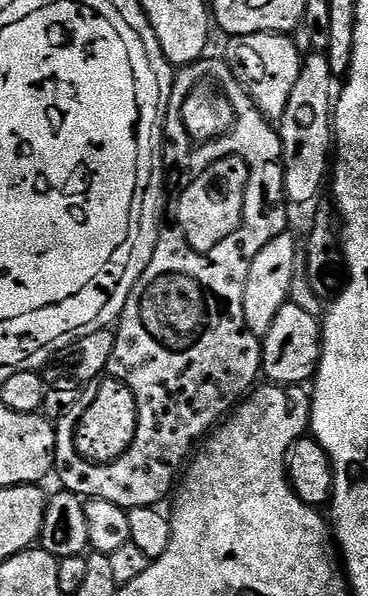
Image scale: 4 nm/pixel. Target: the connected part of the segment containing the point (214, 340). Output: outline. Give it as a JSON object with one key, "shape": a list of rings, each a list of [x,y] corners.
{"shape":[[[204,56],[199,62],[183,66],[177,71],[174,87],[170,90],[170,103],[164,107],[164,118],[171,127],[180,128],[180,120],[176,120],[176,110],[180,108],[186,92],[194,84],[196,70],[204,70],[206,74],[220,78],[228,86],[228,90],[230,86],[238,90],[238,94],[232,96],[232,108],[238,110],[240,116],[234,142],[230,146],[204,146],[200,138],[192,136],[192,132],[176,132],[179,134],[170,134],[167,138],[165,135],[160,162],[165,167],[172,160],[212,160],[222,154],[246,154],[246,158],[252,164],[254,176],[254,188],[252,192],[246,192],[246,196],[250,196],[250,200],[246,200],[246,222],[238,232],[236,242],[226,242],[226,250],[218,250],[214,254],[154,252],[148,268],[144,268],[140,280],[136,280],[122,309],[122,316],[116,323],[112,360],[108,360],[105,369],[109,377],[128,384],[128,388],[134,394],[138,405],[136,436],[125,456],[107,466],[86,462],[78,455],[73,444],[67,445],[66,463],[62,466],[63,472],[66,473],[67,482],[64,486],[67,491],[83,500],[103,498],[127,512],[145,506],[157,507],[162,504],[158,502],[164,501],[166,497],[167,501],[171,497],[183,473],[183,463],[195,453],[199,443],[255,389],[259,381],[257,378],[262,374],[262,343],[245,323],[245,285],[248,284],[249,270],[256,256],[261,254],[261,249],[274,237],[285,234],[288,230],[286,221],[289,220],[290,214],[286,211],[288,203],[284,192],[282,140],[278,137],[278,131],[272,125],[271,119],[265,118],[258,111],[256,104],[248,96],[246,87],[230,71],[229,64],[221,57],[210,57]]]}

